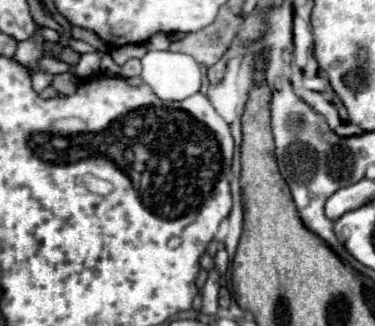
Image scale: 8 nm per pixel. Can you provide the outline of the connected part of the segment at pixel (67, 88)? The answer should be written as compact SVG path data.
M66 72L66 74L58 74L52 82L52 88L56 88L60 94L74 94L76 90L76 76Z

